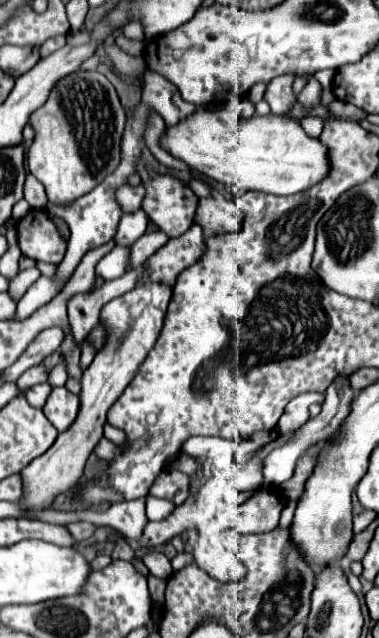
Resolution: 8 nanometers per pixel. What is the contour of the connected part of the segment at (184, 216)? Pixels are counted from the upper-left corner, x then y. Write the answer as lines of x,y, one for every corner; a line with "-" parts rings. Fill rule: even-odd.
155,176
151,182
145,182
145,188
147,194
141,206
157,228
165,230
171,238
189,230
199,202
189,186
183,186
173,176

